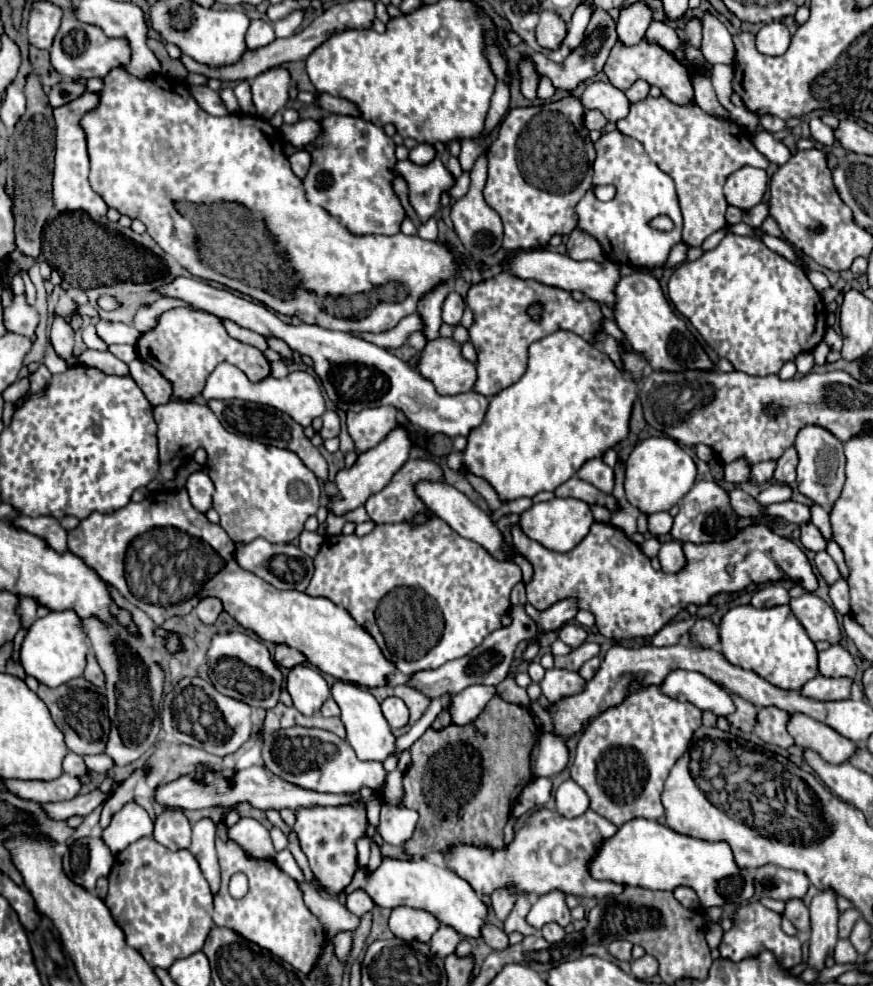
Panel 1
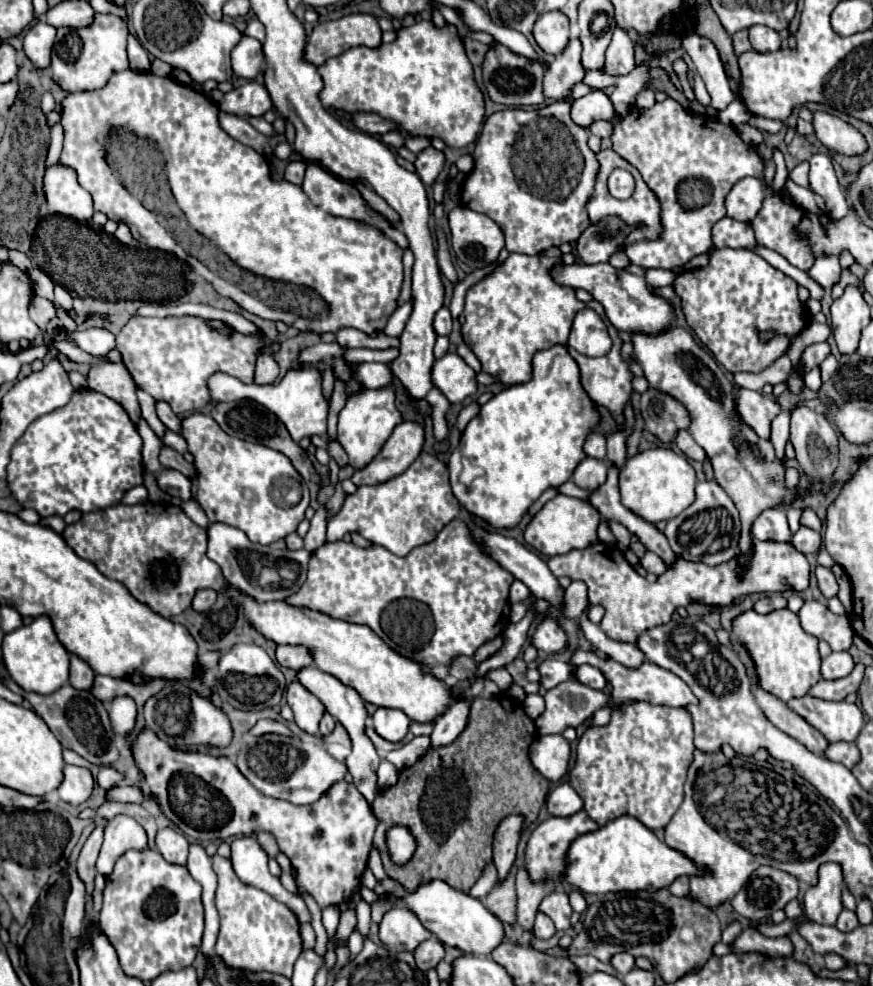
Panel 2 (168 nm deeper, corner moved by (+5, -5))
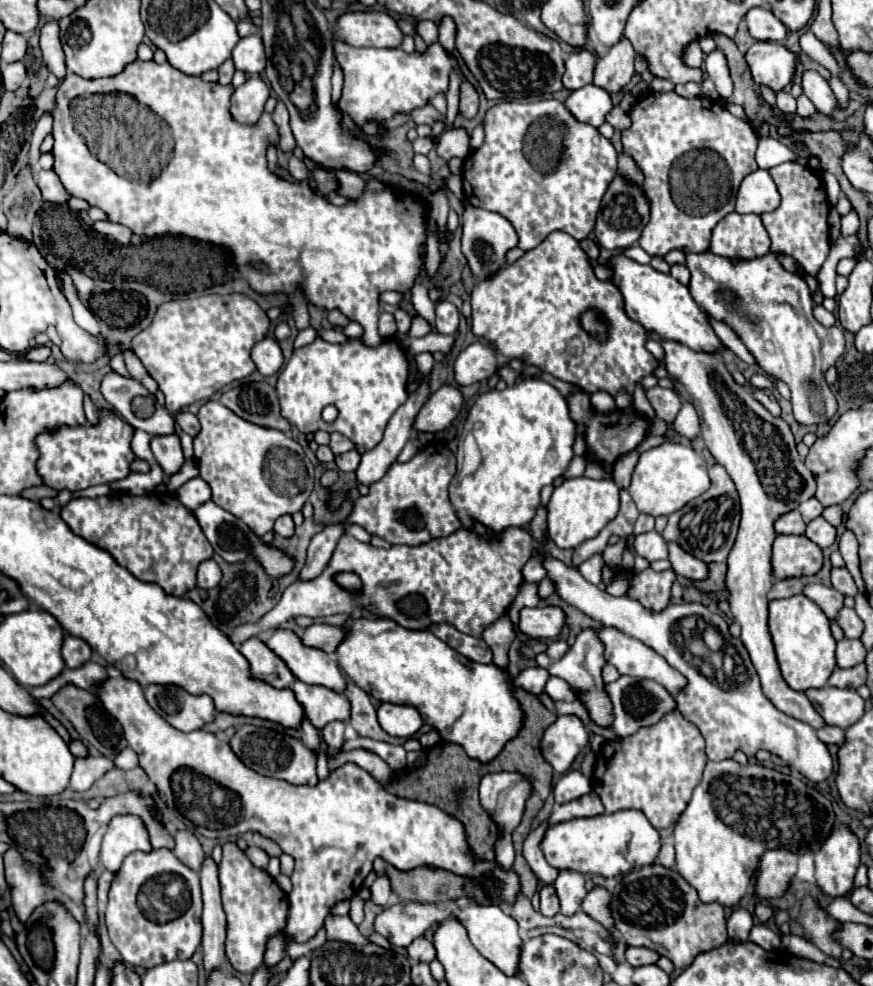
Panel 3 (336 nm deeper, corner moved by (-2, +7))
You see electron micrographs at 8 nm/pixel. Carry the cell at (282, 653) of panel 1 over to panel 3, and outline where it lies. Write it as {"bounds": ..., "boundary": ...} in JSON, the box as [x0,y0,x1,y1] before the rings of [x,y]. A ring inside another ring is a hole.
{"bounds":[301,623,343,661],"boundary":[[[313,623],[305,627],[301,641],[307,647],[313,649],[323,649],[333,661],[338,661],[336,654],[337,645],[343,639],[343,627],[333,627],[333,625],[323,625],[323,623]]]}

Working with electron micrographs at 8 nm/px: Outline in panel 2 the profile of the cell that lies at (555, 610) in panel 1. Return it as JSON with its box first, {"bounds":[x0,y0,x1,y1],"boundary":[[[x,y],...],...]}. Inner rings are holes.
{"bounds":[562,581,588,617],"boundary":[[[572,581],[564,595],[562,615],[580,617],[582,611],[586,609],[586,605],[588,605],[588,587],[584,585],[584,581]]]}

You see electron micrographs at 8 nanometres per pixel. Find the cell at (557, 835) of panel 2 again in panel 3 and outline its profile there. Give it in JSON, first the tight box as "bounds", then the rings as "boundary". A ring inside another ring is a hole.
{"bounds":[549,793,603,825],"boundary":[[[587,793],[575,801],[563,803],[557,809],[553,809],[551,817],[549,817],[549,825],[557,825],[557,823],[565,823],[577,817],[595,817],[603,813],[603,805],[597,797],[597,793]]]}

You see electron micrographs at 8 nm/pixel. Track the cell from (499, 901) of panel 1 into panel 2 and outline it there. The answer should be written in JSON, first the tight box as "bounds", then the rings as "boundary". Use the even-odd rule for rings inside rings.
{"bounds":[494,815,524,881],"boundary":[[[510,815],[510,817],[502,819],[502,823],[496,829],[496,835],[494,835],[494,865],[498,869],[500,881],[506,879],[510,867],[514,865],[522,821],[524,819],[518,817],[518,815]]]}

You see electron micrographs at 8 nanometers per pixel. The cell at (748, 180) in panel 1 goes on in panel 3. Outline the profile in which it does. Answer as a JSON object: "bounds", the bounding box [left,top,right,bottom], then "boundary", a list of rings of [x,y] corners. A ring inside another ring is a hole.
{"bounds":[735,169,781,215],"boundary":[[[757,169],[743,179],[739,193],[737,193],[735,211],[761,215],[761,213],[773,211],[779,205],[779,201],[781,201],[781,197],[779,197],[779,191],[777,191],[769,171]]]}

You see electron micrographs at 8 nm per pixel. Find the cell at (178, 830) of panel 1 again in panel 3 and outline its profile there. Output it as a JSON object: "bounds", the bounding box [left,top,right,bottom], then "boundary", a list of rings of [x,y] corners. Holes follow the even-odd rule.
{"bounds":[173,831,203,871],"boundary":[[[177,831],[175,833],[175,849],[173,853],[179,857],[179,861],[183,861],[187,867],[199,871],[199,865],[203,863],[203,849],[201,843],[197,841],[197,837],[191,831]]]}

